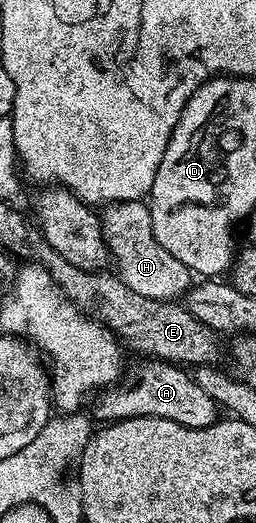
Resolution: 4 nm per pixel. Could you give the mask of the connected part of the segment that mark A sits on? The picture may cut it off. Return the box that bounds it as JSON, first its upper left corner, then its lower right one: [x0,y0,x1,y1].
[92,361,220,429]

